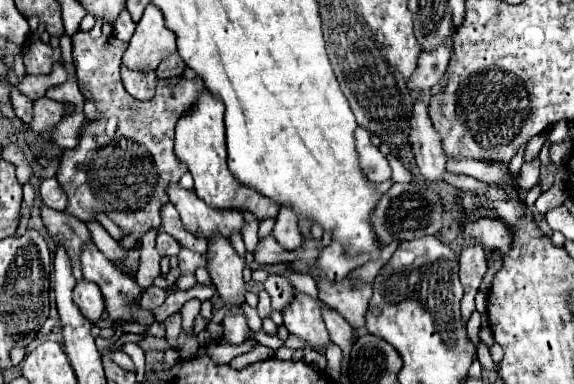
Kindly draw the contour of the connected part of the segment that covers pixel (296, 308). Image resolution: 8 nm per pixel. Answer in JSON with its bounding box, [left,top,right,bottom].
[282,292,332,350]

